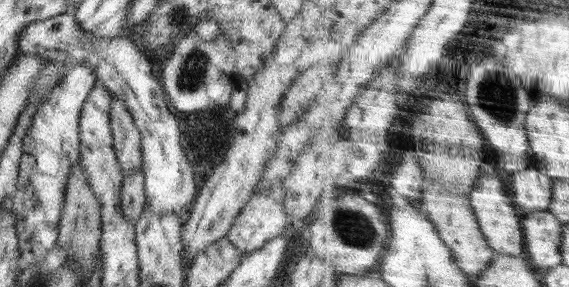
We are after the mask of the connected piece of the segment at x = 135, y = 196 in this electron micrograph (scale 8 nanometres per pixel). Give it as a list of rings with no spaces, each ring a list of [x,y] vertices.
[[[140,167],[134,174],[123,179],[120,198],[121,212],[126,219],[135,224],[142,215],[146,203],[144,172]]]

